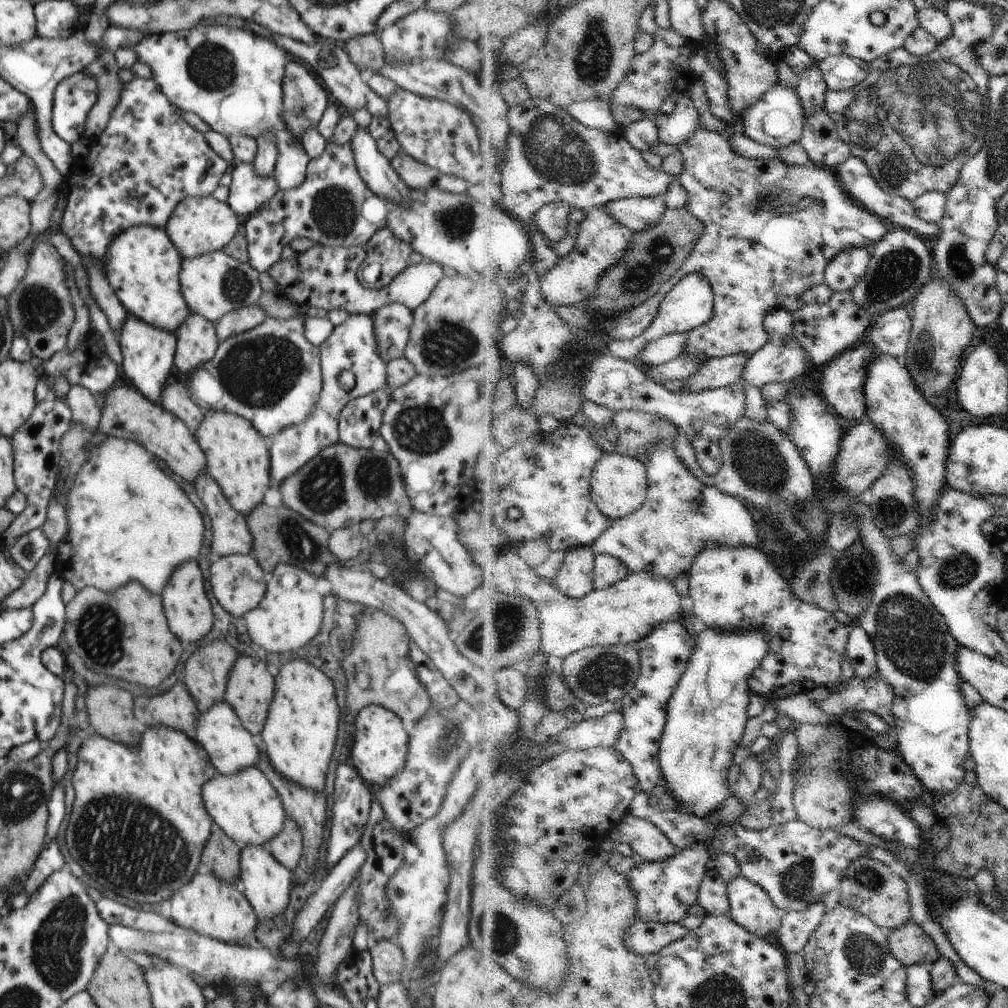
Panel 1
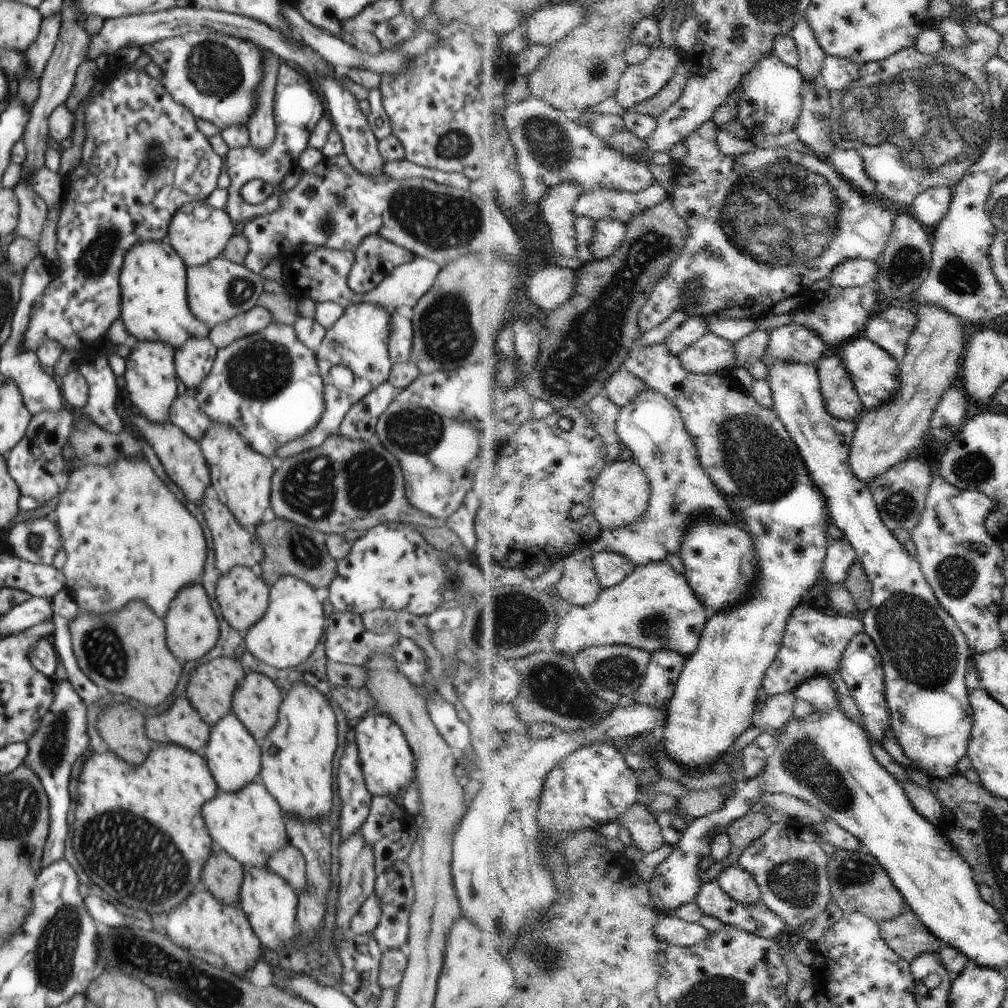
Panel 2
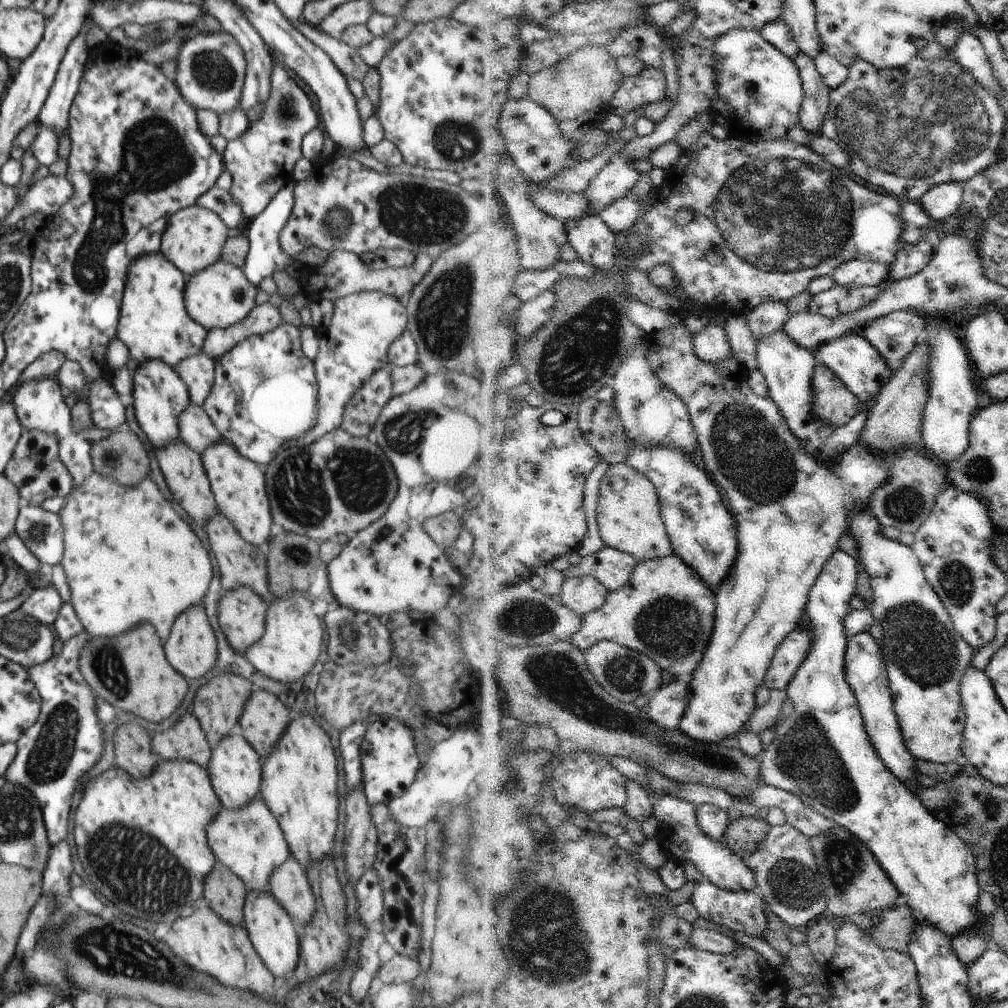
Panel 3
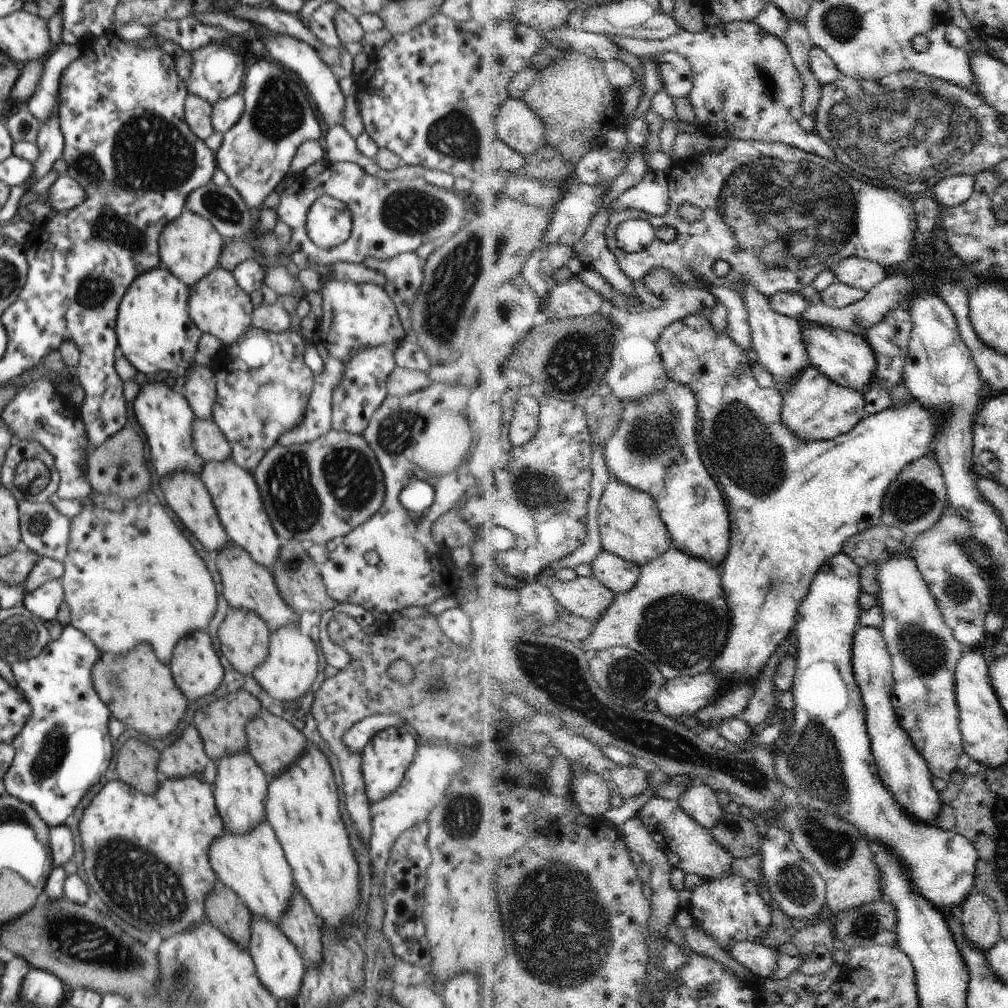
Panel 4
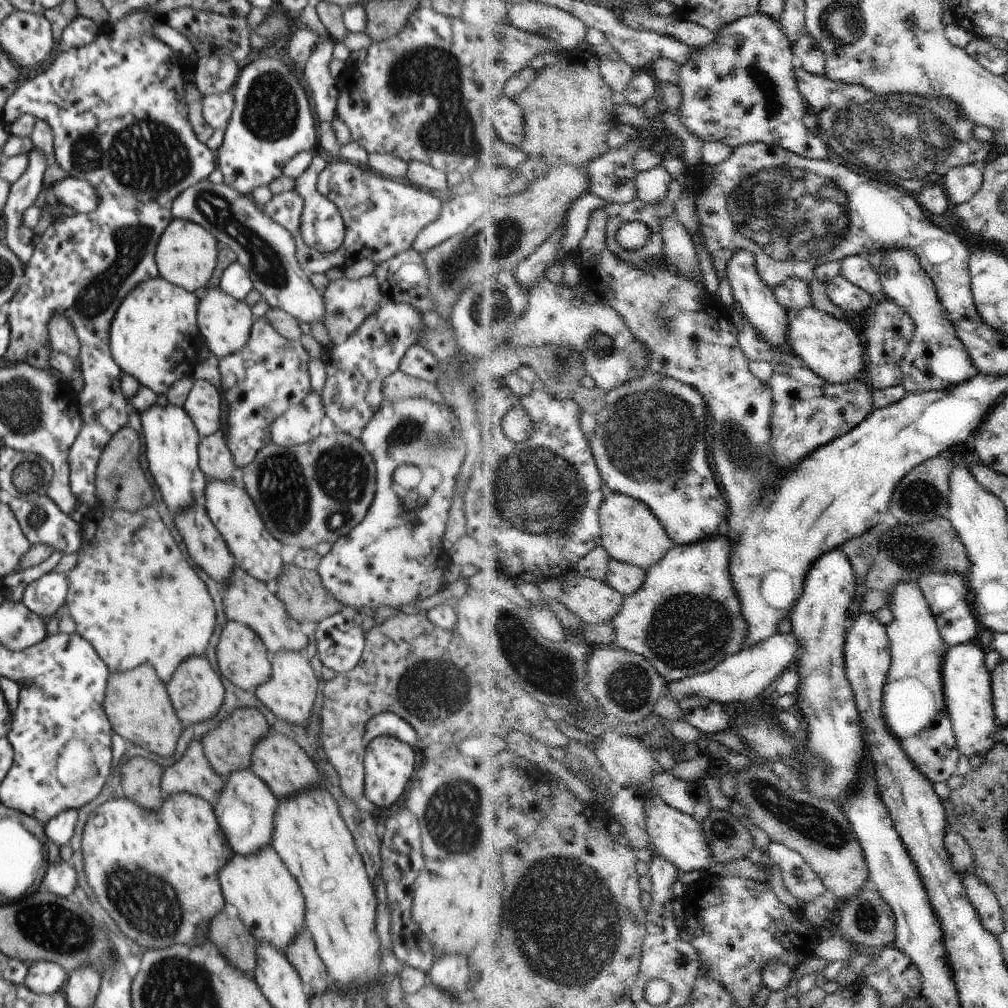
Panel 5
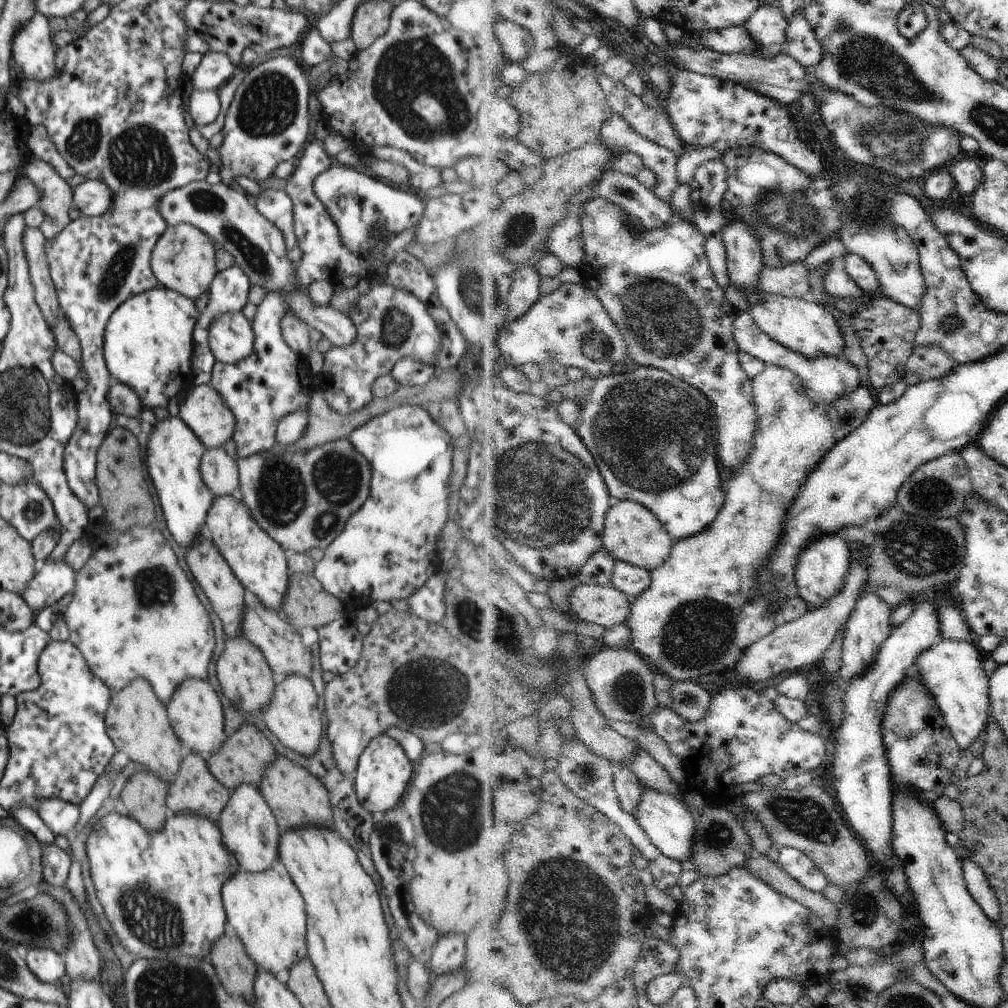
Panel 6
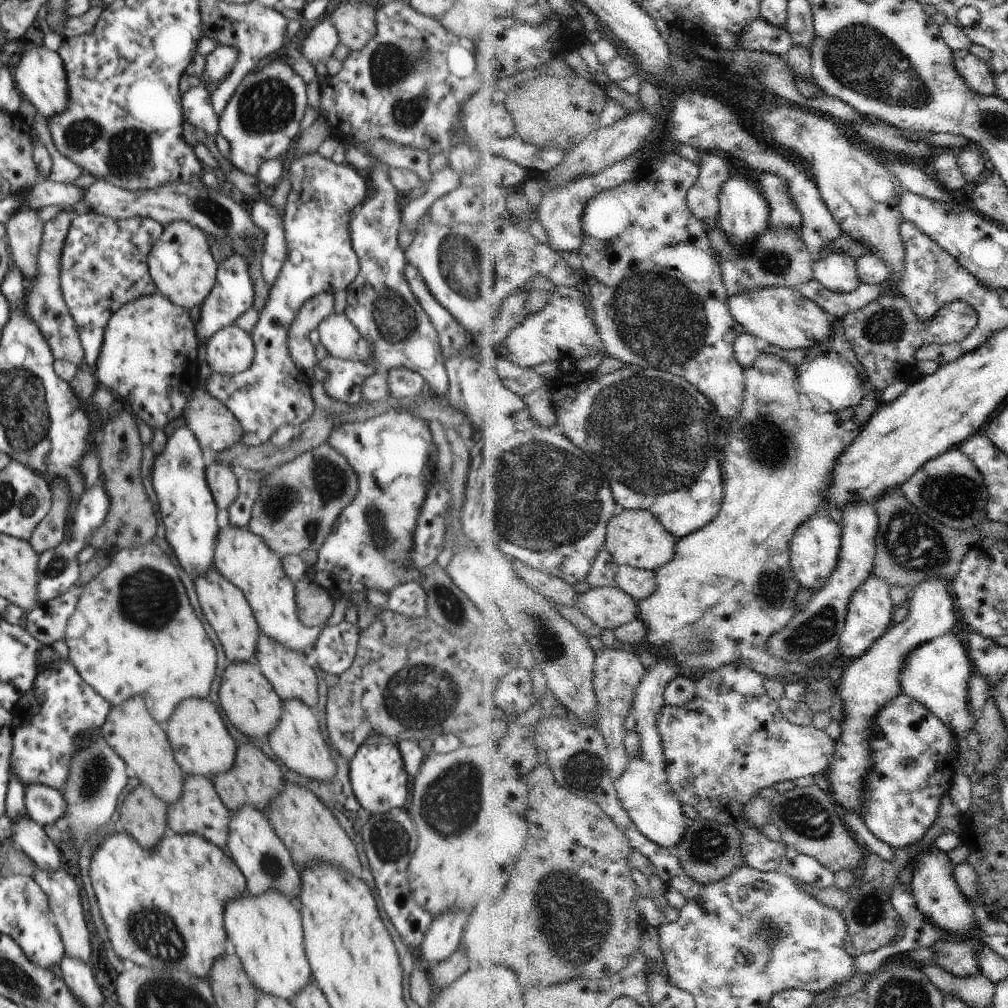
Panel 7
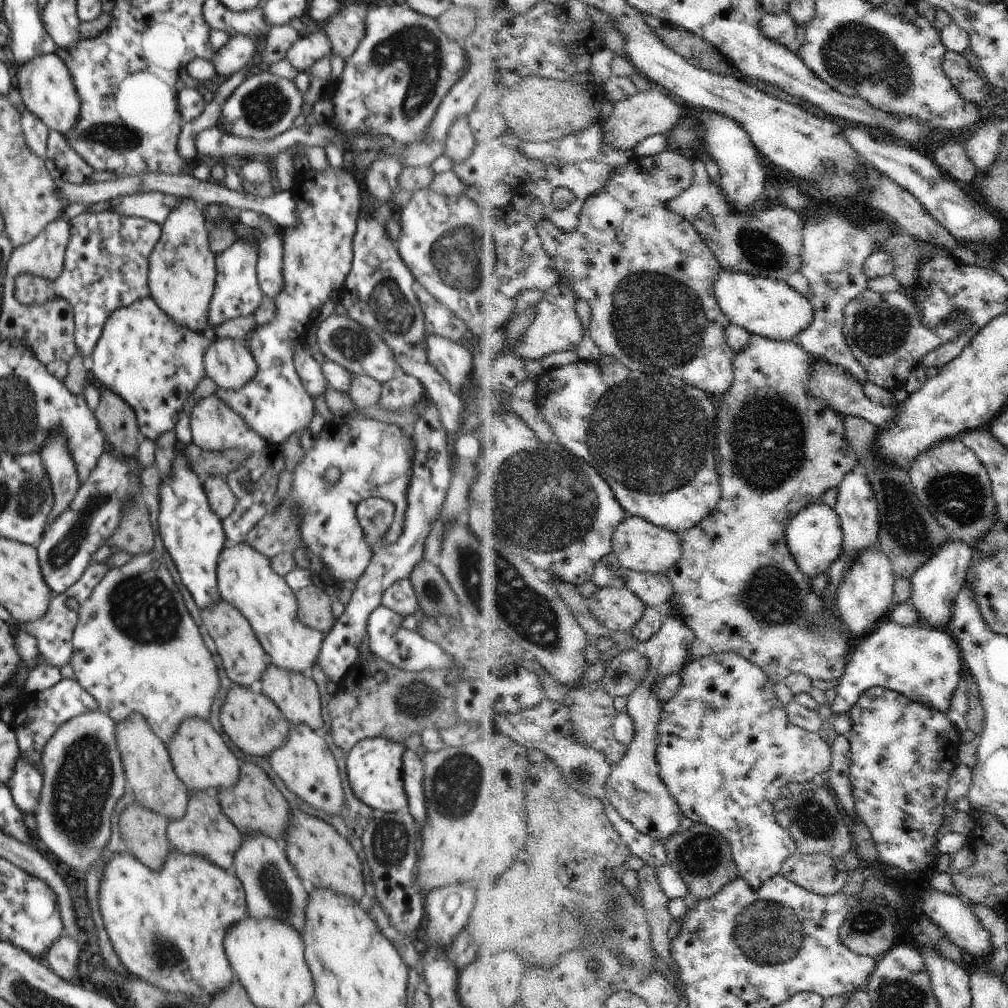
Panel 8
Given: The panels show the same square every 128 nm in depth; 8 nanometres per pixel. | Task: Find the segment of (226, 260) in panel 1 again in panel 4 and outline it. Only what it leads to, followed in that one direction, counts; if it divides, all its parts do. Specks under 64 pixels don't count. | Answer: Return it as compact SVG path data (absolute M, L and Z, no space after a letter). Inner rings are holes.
M220 264L202 280L189 287L189 317L203 333L219 338L225 346L240 339L251 328L253 310L251 296L238 286L232 271L226 270Z

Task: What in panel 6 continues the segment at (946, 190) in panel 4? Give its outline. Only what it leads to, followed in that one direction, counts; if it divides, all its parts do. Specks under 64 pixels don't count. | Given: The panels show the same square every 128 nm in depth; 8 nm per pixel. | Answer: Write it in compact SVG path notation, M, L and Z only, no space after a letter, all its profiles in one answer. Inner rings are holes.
M966 156L948 167L958 194L971 195L983 181L982 157Z

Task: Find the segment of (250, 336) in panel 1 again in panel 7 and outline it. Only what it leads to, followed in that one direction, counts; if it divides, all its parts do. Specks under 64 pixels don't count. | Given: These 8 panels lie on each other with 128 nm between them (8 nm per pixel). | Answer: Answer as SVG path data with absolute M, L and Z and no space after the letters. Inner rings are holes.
M318 151L296 158L286 170L291 187L286 199L283 227L289 255L270 286L264 308L259 312L258 320L250 332L255 346L252 364L233 375L212 371L204 382L209 393L221 400L234 414L243 430L240 442L249 447L267 443L281 426L292 425L298 428L315 411L316 406L310 395L312 377L294 364L287 345L288 329L304 303L321 292L334 293L348 288L360 270L358 255L351 245L350 221L353 212L364 202L367 194L366 182L362 176L347 162L336 164L332 159L321 156Z

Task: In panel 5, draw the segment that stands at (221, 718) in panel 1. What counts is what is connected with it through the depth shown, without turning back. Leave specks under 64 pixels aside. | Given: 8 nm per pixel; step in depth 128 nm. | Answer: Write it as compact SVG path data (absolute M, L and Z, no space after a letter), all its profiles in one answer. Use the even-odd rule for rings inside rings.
M250 768L228 773L224 780L225 785L214 806L218 824L234 852L242 856L255 855L263 846L271 844L278 799L270 787Z

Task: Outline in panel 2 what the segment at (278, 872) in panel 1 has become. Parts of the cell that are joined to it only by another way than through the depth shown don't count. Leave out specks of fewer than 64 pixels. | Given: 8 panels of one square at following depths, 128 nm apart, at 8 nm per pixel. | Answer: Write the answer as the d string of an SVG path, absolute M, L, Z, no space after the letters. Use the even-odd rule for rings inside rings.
M267 866L244 869L238 905L247 916L261 944L276 952L296 937L297 897L292 885Z

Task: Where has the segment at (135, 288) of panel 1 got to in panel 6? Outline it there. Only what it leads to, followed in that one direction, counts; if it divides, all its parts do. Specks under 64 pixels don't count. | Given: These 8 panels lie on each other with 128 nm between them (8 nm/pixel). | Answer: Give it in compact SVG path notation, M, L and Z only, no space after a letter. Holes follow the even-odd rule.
M160 284L125 300L110 316L104 333L104 358L114 380L127 384L136 392L142 404L152 410L160 406L168 408L169 400L180 390L190 391L195 386L191 358L195 343L193 330L200 315L192 299Z

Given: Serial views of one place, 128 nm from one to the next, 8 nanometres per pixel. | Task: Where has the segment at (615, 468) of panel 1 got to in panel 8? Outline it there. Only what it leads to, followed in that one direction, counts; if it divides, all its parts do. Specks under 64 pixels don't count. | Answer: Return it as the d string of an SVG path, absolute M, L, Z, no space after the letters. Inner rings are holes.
M631 515L618 527L613 540L613 552L626 570L666 575L683 559L685 547L677 532L654 524L646 517Z

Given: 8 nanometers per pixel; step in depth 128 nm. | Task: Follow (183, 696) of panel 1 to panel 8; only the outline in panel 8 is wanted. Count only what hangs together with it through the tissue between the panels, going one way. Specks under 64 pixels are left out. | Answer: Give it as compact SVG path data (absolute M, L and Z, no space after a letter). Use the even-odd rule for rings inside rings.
M196 789L188 790L189 799L185 815L178 820L168 821L167 835L171 846L180 852L194 853L205 856L210 862L225 868L232 869L234 853L243 841L241 831L230 822L222 812L215 795L208 791Z

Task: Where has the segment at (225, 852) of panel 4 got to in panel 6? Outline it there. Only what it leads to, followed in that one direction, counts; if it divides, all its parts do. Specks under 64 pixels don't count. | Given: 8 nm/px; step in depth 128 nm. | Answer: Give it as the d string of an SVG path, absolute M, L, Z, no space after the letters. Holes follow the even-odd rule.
M280 864L263 871L238 871L231 876L221 890L224 908L227 914L228 928L245 944L248 956L255 962L258 970L266 969L274 974L288 970L297 960L306 954L306 912L304 900L290 880L290 876L283 871Z

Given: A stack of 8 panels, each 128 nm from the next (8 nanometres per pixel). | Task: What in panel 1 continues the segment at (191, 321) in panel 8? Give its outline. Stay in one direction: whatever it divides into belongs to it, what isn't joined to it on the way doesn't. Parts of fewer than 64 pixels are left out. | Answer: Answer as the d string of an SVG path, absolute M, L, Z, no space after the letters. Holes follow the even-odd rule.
M214 195L188 197L181 200L170 215L165 231L181 253L182 258L194 258L223 249L239 231L238 216L226 202L220 202Z

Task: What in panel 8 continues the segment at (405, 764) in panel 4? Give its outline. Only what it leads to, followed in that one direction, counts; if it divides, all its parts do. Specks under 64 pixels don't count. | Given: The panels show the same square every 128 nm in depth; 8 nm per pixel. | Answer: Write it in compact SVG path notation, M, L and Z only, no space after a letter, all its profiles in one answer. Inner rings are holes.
M384 737L361 740L345 757L349 785L358 800L373 811L396 812L408 808L402 767L405 745Z

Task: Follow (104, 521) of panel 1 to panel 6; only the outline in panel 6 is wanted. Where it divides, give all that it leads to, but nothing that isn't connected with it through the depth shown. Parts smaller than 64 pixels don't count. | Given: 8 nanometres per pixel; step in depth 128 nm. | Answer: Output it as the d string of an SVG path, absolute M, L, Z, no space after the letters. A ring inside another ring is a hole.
M153 524L141 527L140 525L132 525L122 532L112 532L112 542L103 542L98 546L86 564L75 571L75 585L72 593L72 601L68 604L63 614L66 624L69 628L69 639L78 647L78 650L84 655L86 662L89 664L90 670L100 679L103 680L112 689L124 688L131 683L136 677L144 677L151 682L157 697L167 706L170 697L173 695L174 689L186 678L206 679L208 676L208 665L214 647L216 646L216 637L214 634L213 624L208 617L208 608L200 602L192 583L186 577L184 570L180 567L176 554L170 544L162 535L162 532Z

